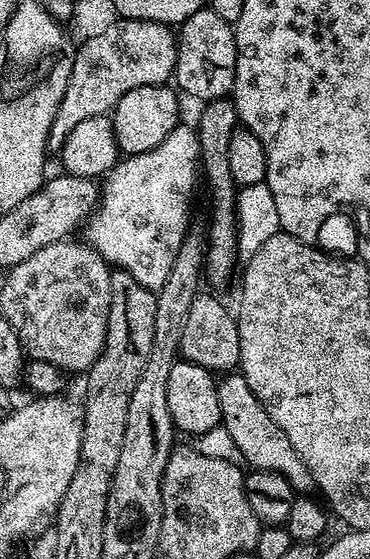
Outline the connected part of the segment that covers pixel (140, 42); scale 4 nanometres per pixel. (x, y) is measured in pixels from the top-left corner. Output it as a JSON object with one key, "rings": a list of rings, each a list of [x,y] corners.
{"rings":[[[117,19],[109,28],[99,29],[84,45],[75,49],[70,70],[70,82],[66,82],[66,94],[62,94],[62,102],[58,106],[58,114],[54,114],[54,122],[50,126],[48,147],[59,150],[66,142],[70,130],[78,126],[85,118],[94,118],[111,113],[116,103],[130,90],[138,90],[138,86],[154,86],[168,84],[176,70],[176,46],[178,36],[169,25],[150,22],[149,20]]]}

